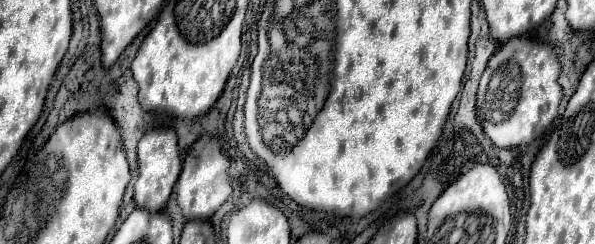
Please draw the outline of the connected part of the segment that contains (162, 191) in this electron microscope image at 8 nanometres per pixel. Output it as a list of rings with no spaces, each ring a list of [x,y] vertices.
[[[151,129],[139,139],[139,177],[135,181],[135,205],[149,211],[161,211],[173,191],[173,185],[181,173],[181,155],[177,147],[177,135],[173,129]]]

